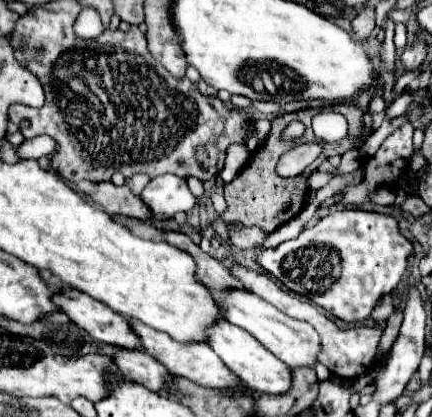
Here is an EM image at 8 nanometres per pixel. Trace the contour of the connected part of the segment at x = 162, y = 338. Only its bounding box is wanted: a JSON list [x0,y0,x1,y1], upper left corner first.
[128,319,240,389]

